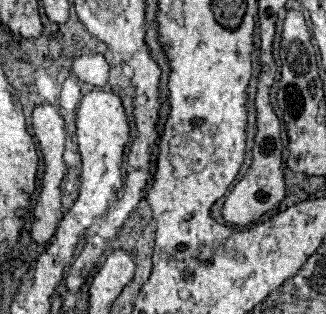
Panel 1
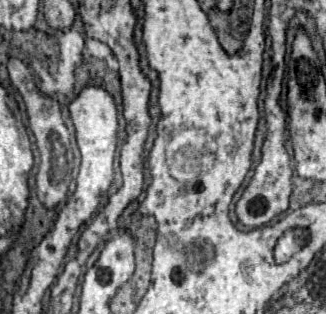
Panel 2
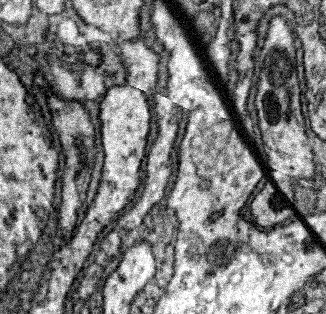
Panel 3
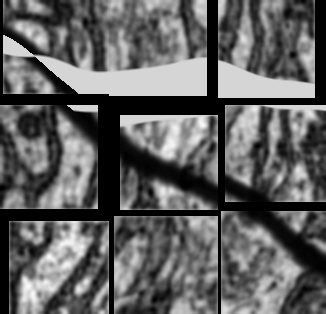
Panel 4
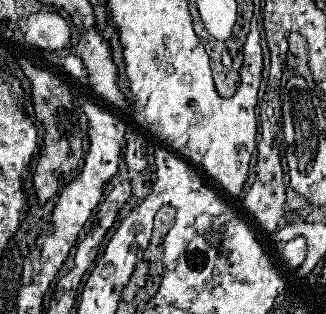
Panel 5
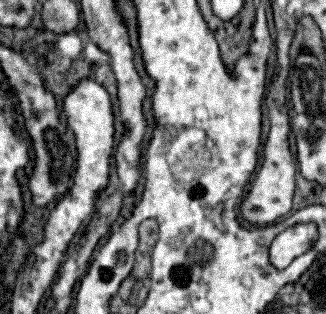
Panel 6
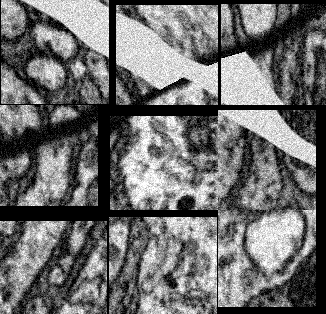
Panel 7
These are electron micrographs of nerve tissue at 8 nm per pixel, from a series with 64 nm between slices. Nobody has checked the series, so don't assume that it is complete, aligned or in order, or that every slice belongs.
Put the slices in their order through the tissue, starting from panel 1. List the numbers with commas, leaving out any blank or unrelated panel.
1, 3, 2, 6, 5, 7, 4

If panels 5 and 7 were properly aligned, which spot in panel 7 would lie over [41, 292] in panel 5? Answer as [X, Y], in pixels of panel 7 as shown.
[13, 313]

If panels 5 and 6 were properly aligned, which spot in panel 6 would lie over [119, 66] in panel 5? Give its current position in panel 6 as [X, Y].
[131, 53]

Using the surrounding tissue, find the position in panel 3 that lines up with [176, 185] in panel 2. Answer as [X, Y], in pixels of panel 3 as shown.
[200, 182]

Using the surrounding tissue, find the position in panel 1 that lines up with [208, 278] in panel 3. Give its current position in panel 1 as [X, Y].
[185, 280]

